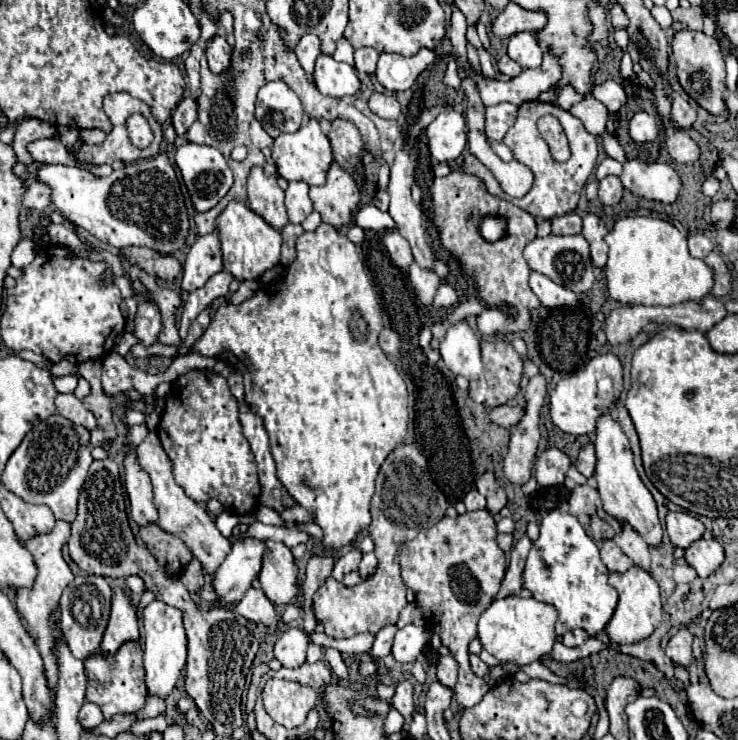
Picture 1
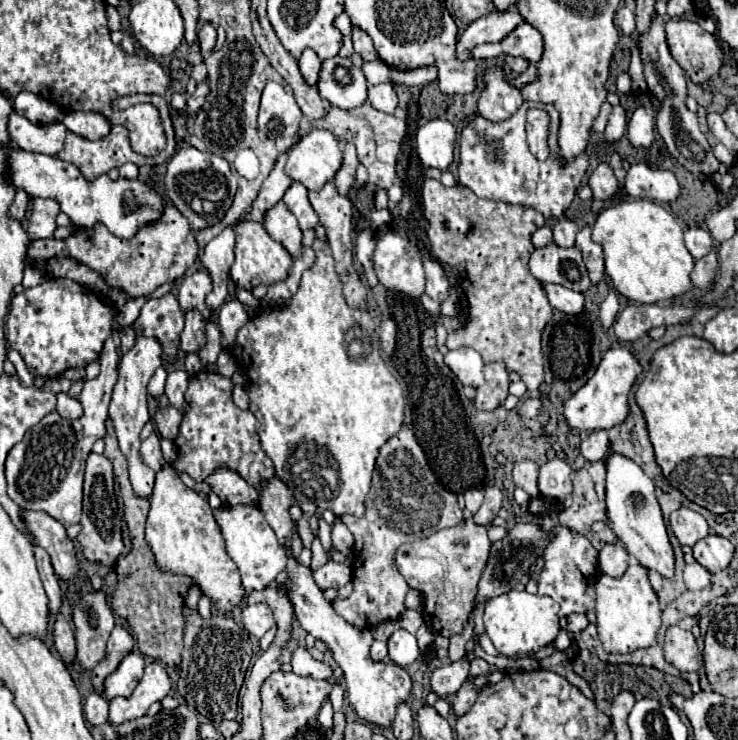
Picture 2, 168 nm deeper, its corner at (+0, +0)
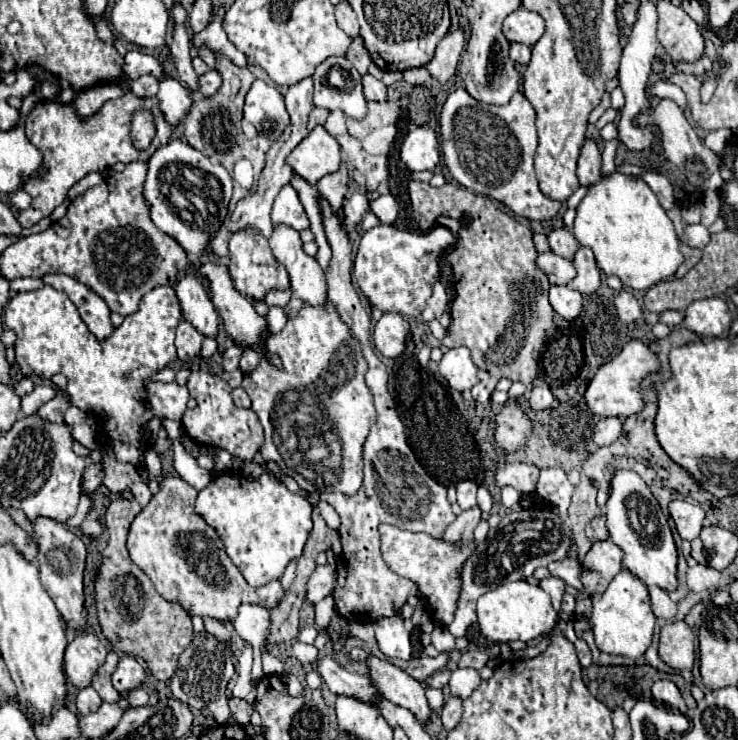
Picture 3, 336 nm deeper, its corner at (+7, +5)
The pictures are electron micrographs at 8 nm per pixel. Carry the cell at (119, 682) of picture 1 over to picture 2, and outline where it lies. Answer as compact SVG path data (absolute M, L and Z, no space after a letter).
M130 652L120 666L116 668L116 672L112 672L106 682L104 682L104 698L112 700L116 696L126 696L132 694L132 690L136 688L136 684L140 682L144 674L144 658L140 654Z

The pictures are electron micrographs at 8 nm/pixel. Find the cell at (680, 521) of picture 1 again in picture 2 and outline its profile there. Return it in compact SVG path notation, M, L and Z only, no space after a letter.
M680 508L680 510L672 512L670 524L672 524L674 536L684 546L694 546L698 540L708 536L708 524L706 524L704 516L690 508Z

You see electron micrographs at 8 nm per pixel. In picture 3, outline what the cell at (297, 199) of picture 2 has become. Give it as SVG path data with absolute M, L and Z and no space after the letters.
M285 185L279 191L279 195L275 197L271 219L273 219L273 225L285 223L297 231L309 227L309 219L305 217L305 209L297 197L297 191L291 185Z

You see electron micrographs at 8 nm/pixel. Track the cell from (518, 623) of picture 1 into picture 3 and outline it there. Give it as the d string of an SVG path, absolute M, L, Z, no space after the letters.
M513 581L499 585L497 589L485 593L477 601L479 629L493 643L509 643L509 641L531 641L547 631L551 631L557 623L559 613L553 609L549 595L527 581Z

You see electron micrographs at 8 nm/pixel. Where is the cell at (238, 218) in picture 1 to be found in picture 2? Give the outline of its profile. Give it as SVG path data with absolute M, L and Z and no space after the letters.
M242 220L236 224L236 248L234 248L236 260L232 264L230 276L236 282L238 288L244 290L252 290L260 284L272 286L284 278L288 278L288 272L292 268L292 256L278 244L274 242L268 232L264 230L264 226L260 222L248 222Z

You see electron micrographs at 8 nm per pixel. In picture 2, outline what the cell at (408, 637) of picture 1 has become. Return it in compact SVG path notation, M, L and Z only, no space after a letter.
M398 628L390 638L388 638L388 656L398 664L398 666L408 666L418 658L418 644L416 636L410 634L404 628Z

